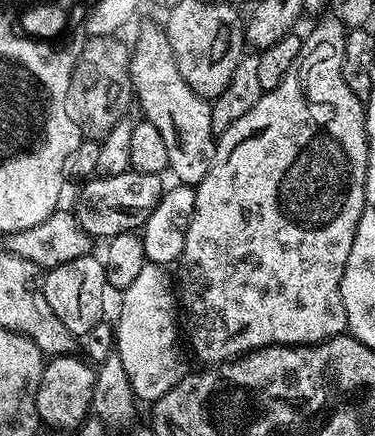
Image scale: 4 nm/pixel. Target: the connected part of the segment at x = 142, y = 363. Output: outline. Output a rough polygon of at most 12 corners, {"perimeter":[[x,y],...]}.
{"perimeter":[[166,266],[122,291],[115,350],[136,393],[185,374]]}

